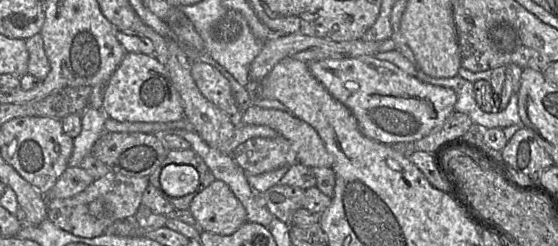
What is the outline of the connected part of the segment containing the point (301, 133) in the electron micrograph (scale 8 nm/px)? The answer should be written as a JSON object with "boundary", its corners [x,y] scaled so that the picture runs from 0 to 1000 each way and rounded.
{"boundary":[[[446,431],[423,484],[435,508],[471,508],[491,524],[527,593],[532,663],[556,683],[593,683],[595,642],[568,533],[514,447]]]}

